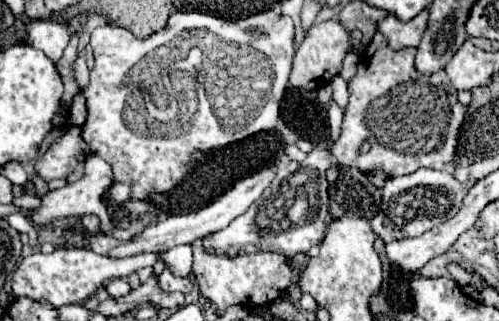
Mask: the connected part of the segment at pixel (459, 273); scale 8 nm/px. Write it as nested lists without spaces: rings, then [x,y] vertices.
[[[450,264],[450,266],[448,266],[448,272],[452,274],[452,278],[454,278],[460,286],[468,284],[468,282],[470,282],[470,278],[474,276],[472,272],[468,272],[466,268],[462,268],[462,266],[458,266],[458,264]]]

